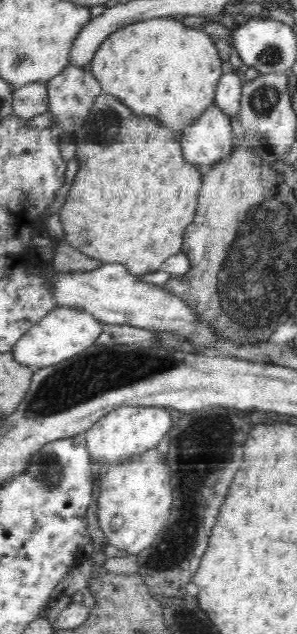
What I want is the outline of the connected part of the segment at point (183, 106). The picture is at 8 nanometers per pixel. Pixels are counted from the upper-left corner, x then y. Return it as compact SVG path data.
M169 17L151 18L120 27L101 44L90 64L103 93L116 96L135 114L153 116L163 126L175 128L178 132L185 126L191 126L212 106L215 90L223 75L222 61L211 37L205 31L187 27Z

